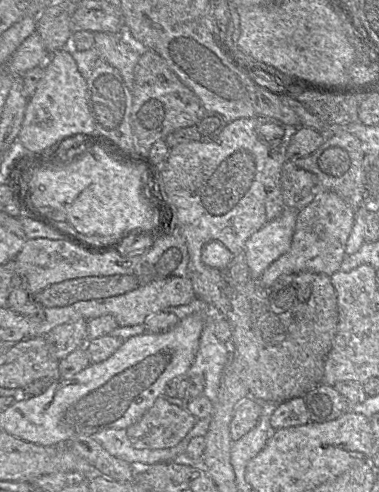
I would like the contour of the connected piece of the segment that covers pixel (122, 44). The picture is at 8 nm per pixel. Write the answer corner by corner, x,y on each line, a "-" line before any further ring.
125,28
120,34
93,32
95,38
94,49
100,59
115,67
121,74
126,86
133,92
134,68
142,54
147,49
134,40

